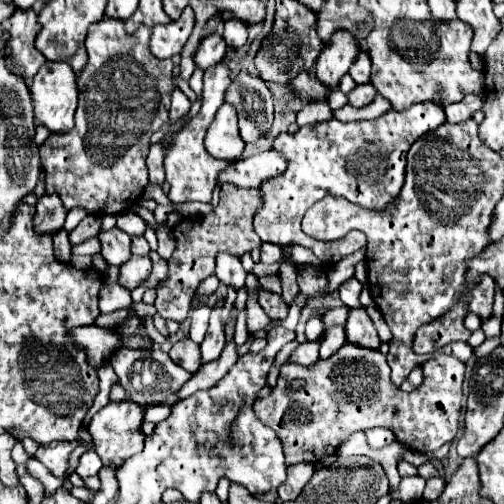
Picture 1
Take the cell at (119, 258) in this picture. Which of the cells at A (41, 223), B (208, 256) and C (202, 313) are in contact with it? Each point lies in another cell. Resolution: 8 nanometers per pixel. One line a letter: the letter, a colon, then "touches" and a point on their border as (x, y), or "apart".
A: apart
B: apart
C: apart

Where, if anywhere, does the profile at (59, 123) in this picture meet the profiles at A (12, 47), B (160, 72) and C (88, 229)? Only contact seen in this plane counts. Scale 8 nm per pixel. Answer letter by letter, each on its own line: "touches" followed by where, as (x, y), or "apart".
A: touches (37, 73)
B: touches (74, 111)
C: apart

